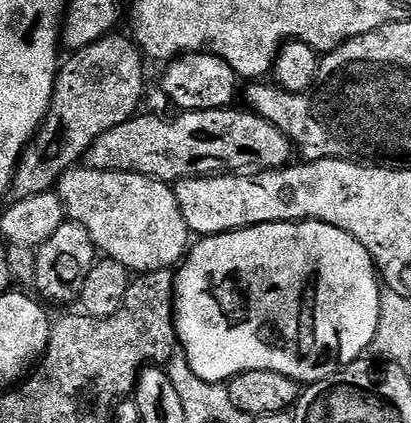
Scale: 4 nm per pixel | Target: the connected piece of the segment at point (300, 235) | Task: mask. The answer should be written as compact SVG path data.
M306 220L303 222L268 222L258 226L248 226L246 230L210 234L202 237L198 242L201 243L198 246L196 243L188 251L187 257L176 271L177 295L173 297L173 315L177 321L177 340L184 353L184 359L189 362L191 371L195 372L199 379L225 384L243 372L270 370L271 372L283 372L283 376L291 376L291 380L299 384L312 384L338 374L342 368L357 361L372 347L373 337L379 328L379 304L383 286L379 281L373 258L367 252L367 248L363 248L363 244L355 240L355 236L326 222Z

